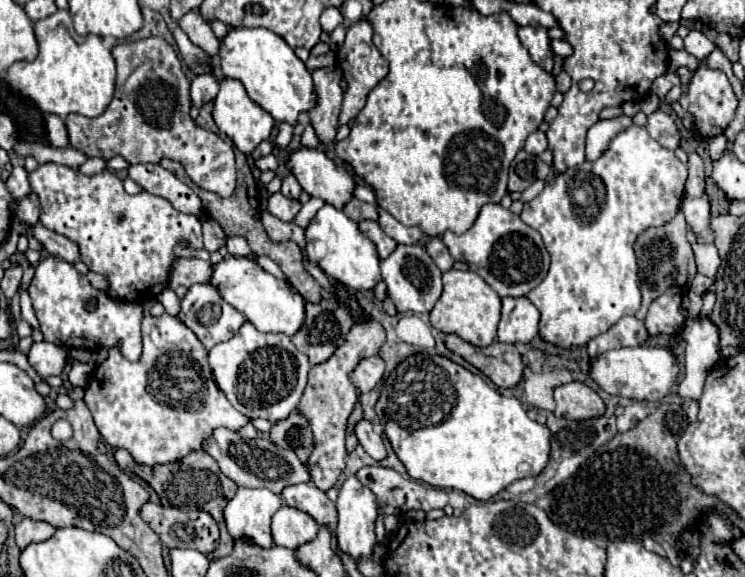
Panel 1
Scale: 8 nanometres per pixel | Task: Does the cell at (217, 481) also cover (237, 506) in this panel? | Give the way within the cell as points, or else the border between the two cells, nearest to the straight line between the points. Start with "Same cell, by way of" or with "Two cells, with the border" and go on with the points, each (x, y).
Two cells, with the border (235, 542), (230, 537), (230, 533), (228, 533), (223, 510), (226, 508), (228, 501), (234, 497), (239, 487)

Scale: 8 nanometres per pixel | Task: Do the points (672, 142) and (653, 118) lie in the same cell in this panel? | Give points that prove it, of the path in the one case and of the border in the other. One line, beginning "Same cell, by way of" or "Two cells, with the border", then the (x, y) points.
Same cell, by way of (670, 140)

